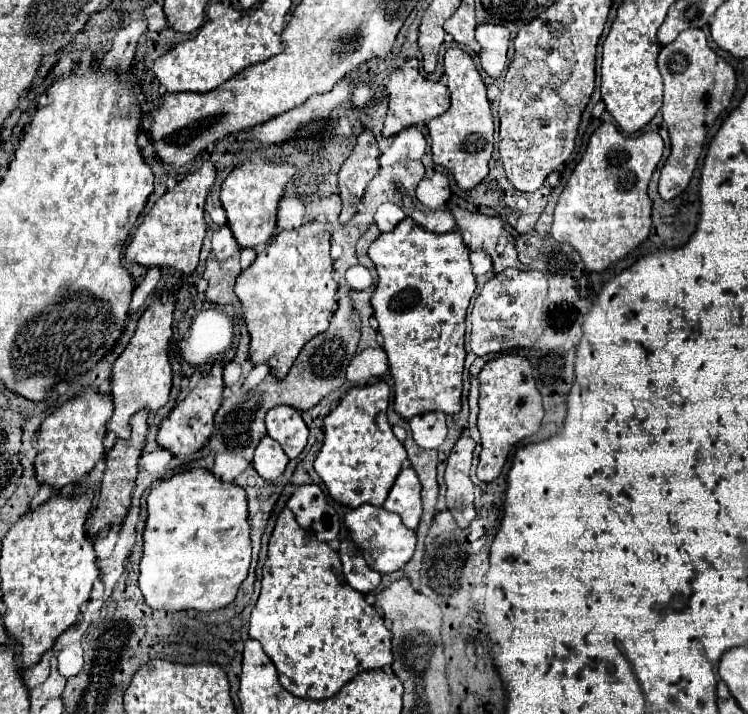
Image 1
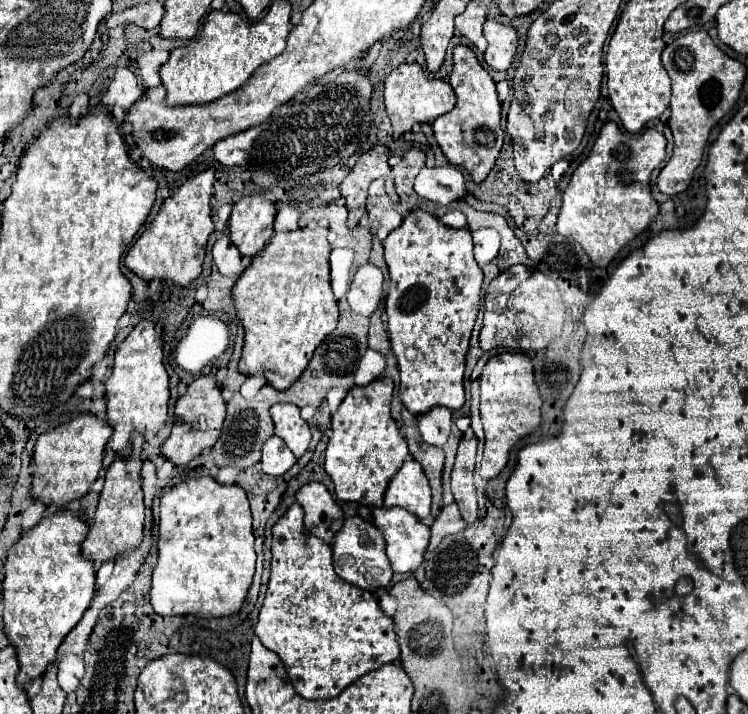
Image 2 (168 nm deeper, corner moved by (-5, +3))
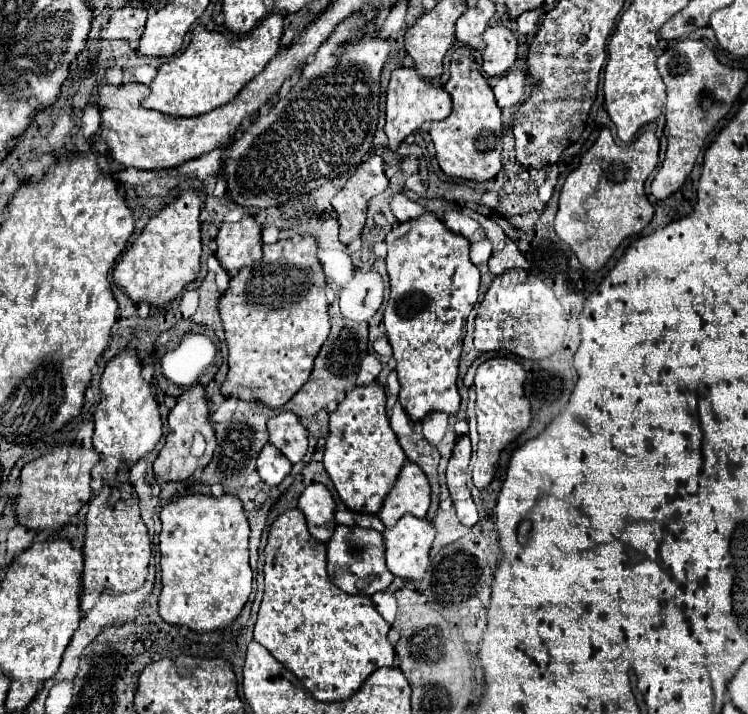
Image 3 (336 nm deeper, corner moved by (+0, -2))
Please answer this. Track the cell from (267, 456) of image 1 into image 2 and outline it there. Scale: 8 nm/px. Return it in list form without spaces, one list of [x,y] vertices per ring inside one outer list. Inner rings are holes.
[[[272,435],[264,447],[262,447],[262,461],[260,461],[260,467],[266,475],[270,477],[280,477],[284,475],[292,465],[296,463],[296,457],[294,453],[286,447],[286,443]]]

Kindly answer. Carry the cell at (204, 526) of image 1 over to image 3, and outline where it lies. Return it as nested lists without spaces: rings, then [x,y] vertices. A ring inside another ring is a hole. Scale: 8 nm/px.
[[[187,494],[165,504],[161,508],[161,594],[159,594],[159,616],[175,626],[189,626],[195,632],[209,632],[229,626],[243,610],[251,594],[251,568],[249,568],[249,522],[243,512],[243,504],[233,494],[221,498],[207,494]]]

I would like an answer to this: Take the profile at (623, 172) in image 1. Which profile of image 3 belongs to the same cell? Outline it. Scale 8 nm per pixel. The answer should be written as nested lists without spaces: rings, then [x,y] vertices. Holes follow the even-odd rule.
[[[603,128],[581,164],[567,176],[553,228],[557,236],[573,248],[587,270],[603,268],[625,238],[639,234],[651,222],[653,206],[645,196],[643,184],[657,162],[659,140],[651,130],[639,134],[639,138],[627,146],[617,146],[609,128]]]

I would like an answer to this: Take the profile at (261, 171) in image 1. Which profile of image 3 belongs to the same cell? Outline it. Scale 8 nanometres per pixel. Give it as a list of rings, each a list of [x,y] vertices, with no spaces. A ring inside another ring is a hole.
[[[245,214],[239,222],[223,222],[219,234],[215,238],[217,252],[215,256],[223,264],[223,268],[235,276],[243,266],[251,266],[261,258],[261,230],[263,226],[249,214]]]

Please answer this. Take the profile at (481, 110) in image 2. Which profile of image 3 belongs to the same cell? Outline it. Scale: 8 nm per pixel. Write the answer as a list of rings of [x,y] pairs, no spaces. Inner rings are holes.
[[[467,46],[453,50],[451,76],[445,84],[445,90],[453,100],[453,112],[445,120],[433,122],[429,130],[441,170],[453,178],[465,178],[475,182],[491,180],[501,170],[501,148],[503,148],[501,110],[495,102],[491,86],[477,70],[477,64]]]

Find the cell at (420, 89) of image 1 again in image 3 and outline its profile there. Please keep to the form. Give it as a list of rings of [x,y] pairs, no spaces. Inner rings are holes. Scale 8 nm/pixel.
[[[415,68],[393,70],[387,86],[387,104],[385,104],[385,134],[389,138],[391,150],[397,150],[397,146],[411,132],[419,130],[423,122],[445,120],[449,114],[451,114],[451,96],[443,90],[443,86],[423,80]]]

